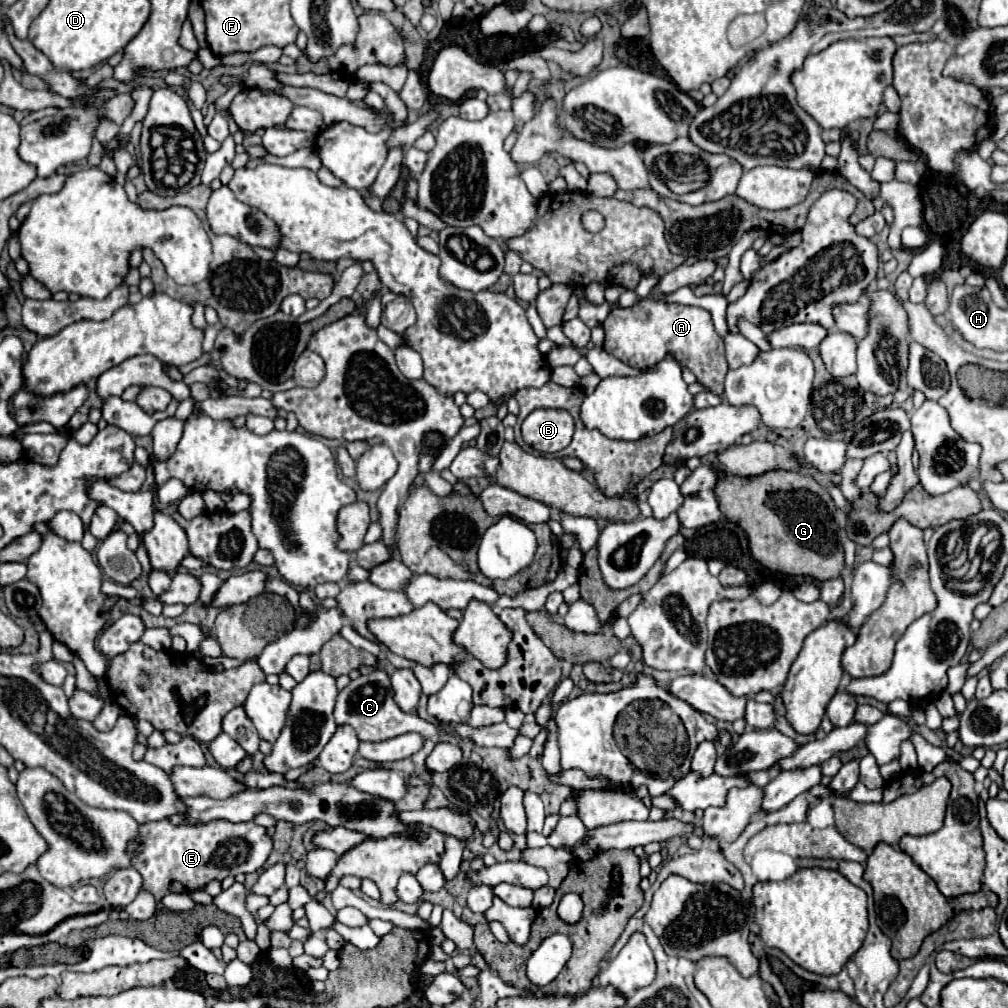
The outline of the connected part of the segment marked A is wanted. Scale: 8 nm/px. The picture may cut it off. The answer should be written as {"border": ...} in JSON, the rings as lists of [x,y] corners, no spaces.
{"border":[[[643,298],[631,308],[613,308],[603,322],[603,330],[603,350],[631,368],[647,368],[671,352],[681,366],[689,368],[697,376],[697,382],[705,384],[715,394],[723,392],[723,380],[729,370],[725,362],[723,338],[715,332],[711,314],[705,308]]]}

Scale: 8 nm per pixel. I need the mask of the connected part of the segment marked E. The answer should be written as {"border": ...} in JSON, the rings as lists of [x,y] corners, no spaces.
{"border":[[[159,820],[139,826],[139,838],[143,842],[143,852],[135,856],[133,868],[143,876],[143,890],[149,890],[157,898],[161,908],[161,898],[169,892],[183,894],[205,886],[211,880],[225,880],[227,876],[251,874],[259,870],[273,850],[273,838],[263,826],[253,822],[197,822],[197,824],[173,824],[171,820]]]}

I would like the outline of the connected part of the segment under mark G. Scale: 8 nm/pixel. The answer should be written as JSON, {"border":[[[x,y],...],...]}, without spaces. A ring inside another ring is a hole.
{"border":[[[771,470],[751,478],[721,472],[715,496],[727,520],[747,532],[753,558],[765,568],[789,576],[811,576],[821,582],[841,576],[845,562],[835,522],[837,506],[811,476],[795,470]]]}

